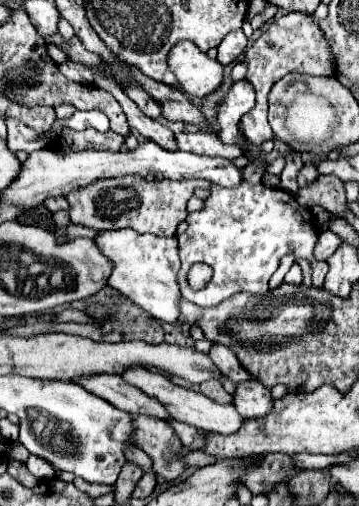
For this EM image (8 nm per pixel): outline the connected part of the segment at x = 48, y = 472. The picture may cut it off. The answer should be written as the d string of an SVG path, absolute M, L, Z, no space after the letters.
M30 455L28 457L26 467L38 479L48 479L48 477L54 477L56 475L56 469L50 463L46 463L46 459L38 459L36 455Z

